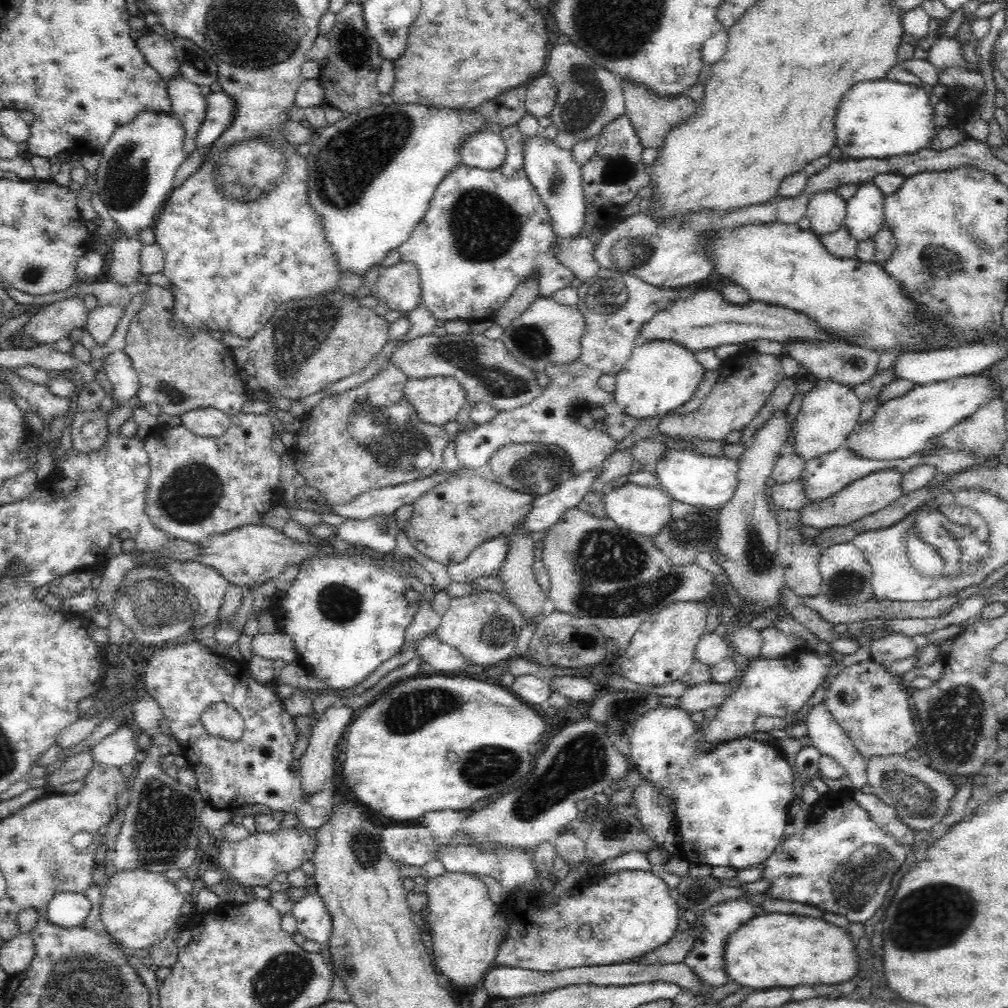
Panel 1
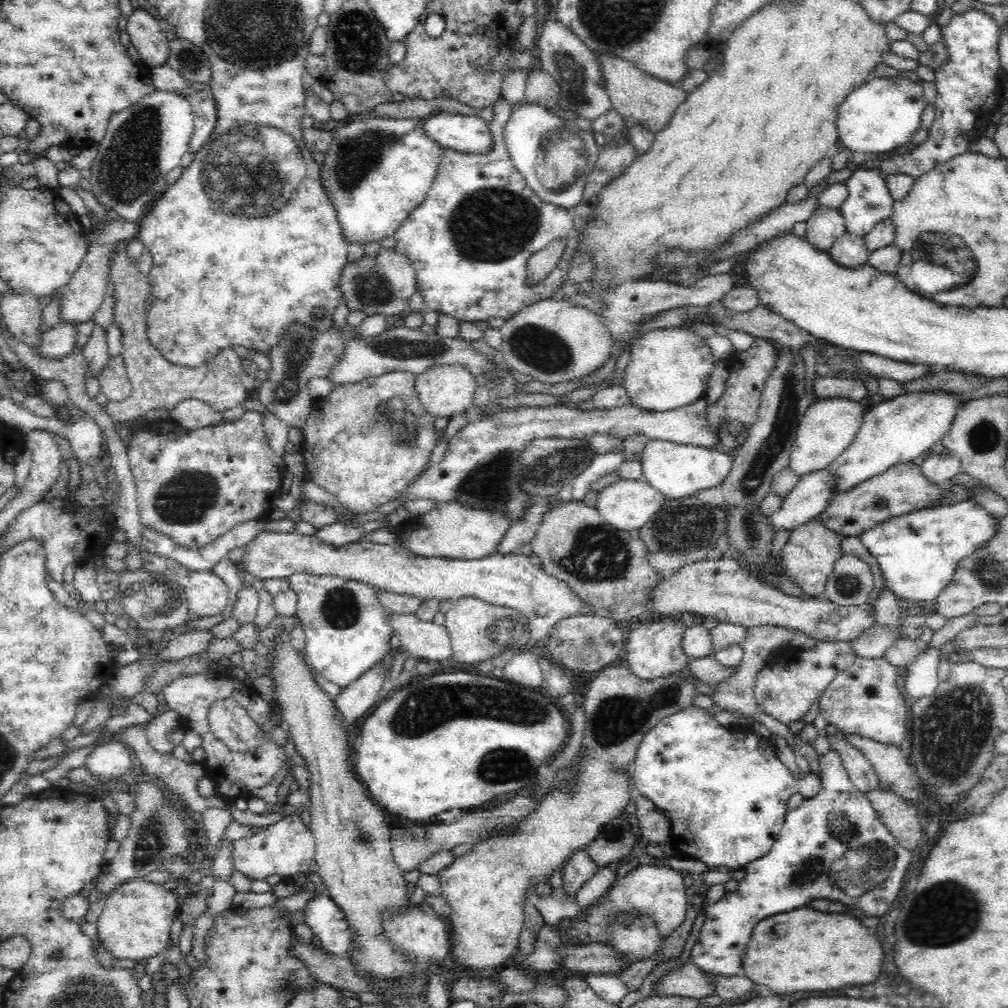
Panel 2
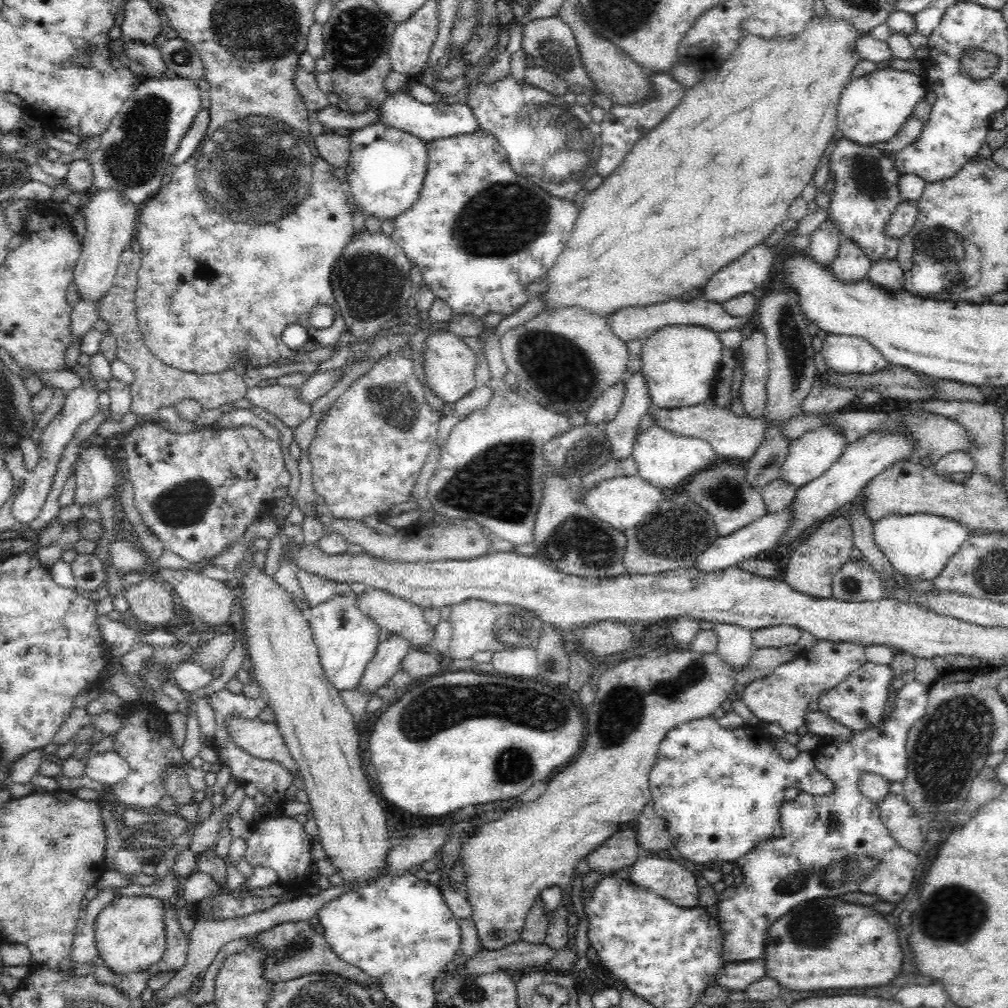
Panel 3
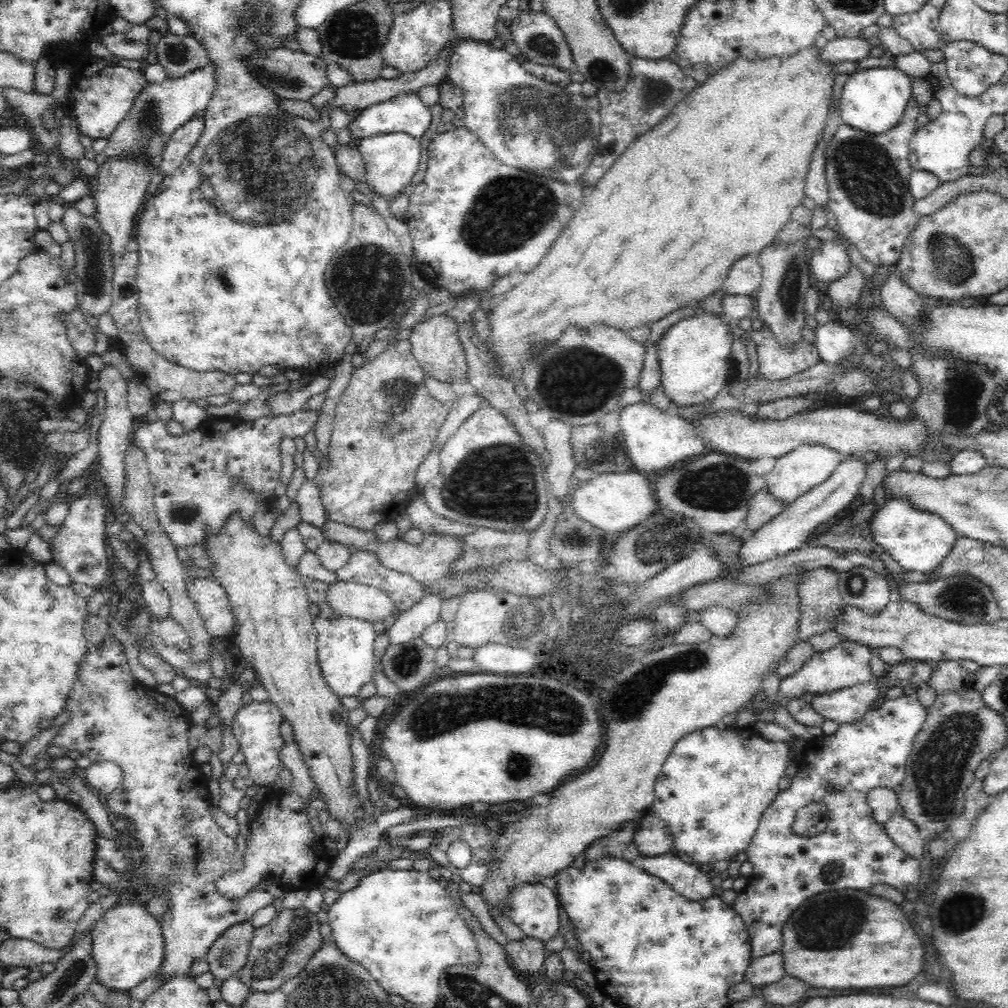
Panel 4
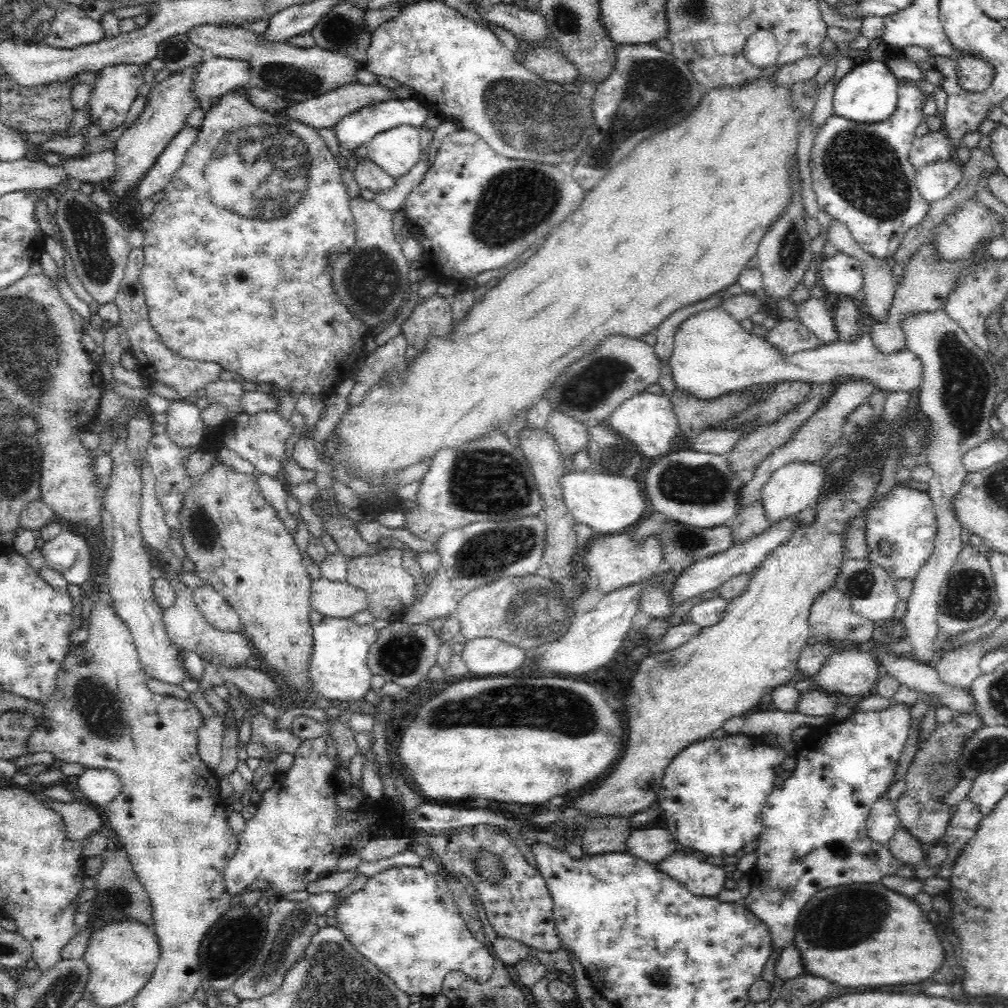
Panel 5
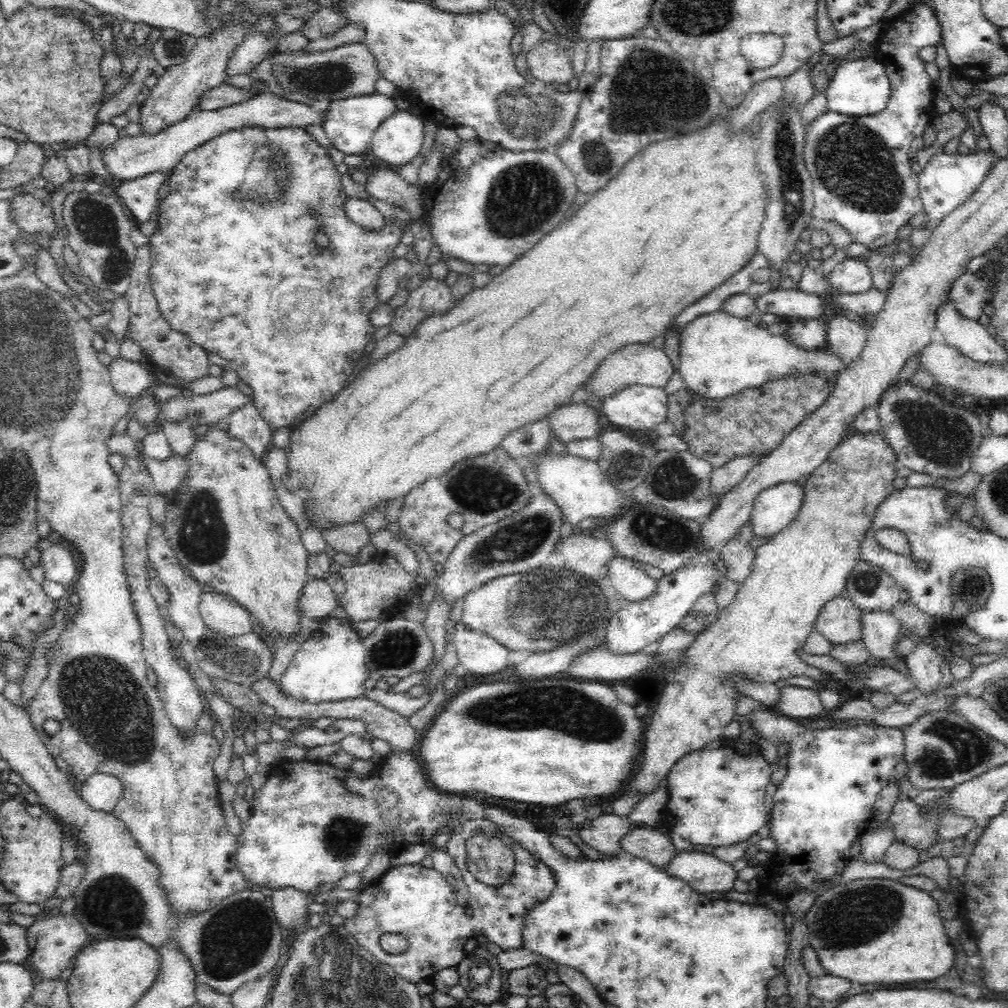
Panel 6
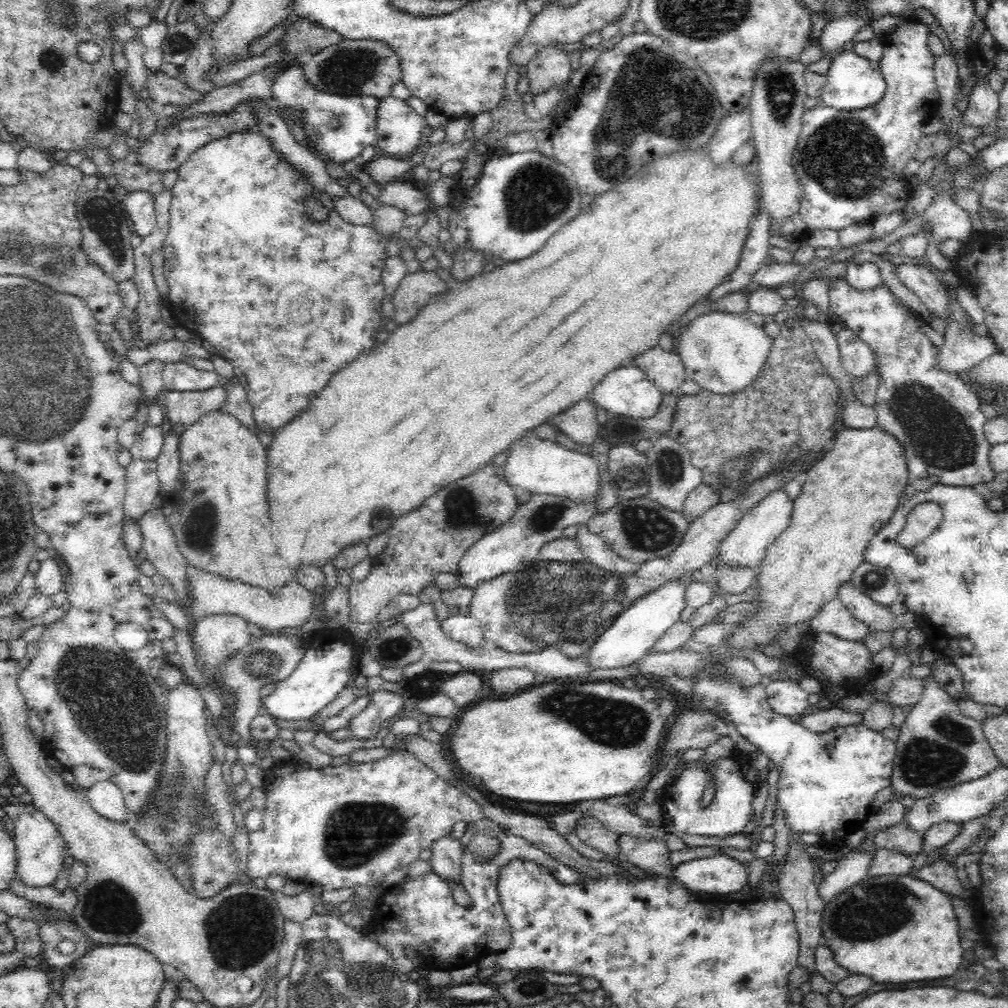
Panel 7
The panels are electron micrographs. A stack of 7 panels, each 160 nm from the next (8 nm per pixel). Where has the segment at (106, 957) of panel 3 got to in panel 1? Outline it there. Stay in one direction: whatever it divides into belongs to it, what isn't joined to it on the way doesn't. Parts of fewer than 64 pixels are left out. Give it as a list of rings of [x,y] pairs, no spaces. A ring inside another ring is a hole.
[[[142,869],[116,872],[103,890],[108,892],[102,892],[100,925],[111,940],[131,952],[160,944],[166,933],[177,925],[181,906],[189,899],[163,874]]]

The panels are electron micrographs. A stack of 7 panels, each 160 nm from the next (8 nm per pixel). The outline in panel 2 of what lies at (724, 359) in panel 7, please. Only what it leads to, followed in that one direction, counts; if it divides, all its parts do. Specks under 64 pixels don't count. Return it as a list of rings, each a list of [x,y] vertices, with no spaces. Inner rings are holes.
[[[664,328],[644,334],[630,349],[632,360],[625,369],[626,401],[644,411],[672,411],[702,399],[714,371],[714,358],[707,340],[692,329]]]

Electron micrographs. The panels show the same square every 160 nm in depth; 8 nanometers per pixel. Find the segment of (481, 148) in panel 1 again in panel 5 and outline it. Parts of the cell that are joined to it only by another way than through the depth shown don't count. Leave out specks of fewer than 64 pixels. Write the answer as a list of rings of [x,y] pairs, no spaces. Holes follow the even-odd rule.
[[[415,98],[382,100],[382,102],[376,102],[376,104],[362,106],[360,110],[344,116],[332,129],[334,129],[334,135],[337,138],[338,144],[342,146],[342,148],[345,148],[345,150],[354,151],[360,148],[362,144],[370,142],[376,134],[390,131],[390,128],[409,125],[410,127],[420,129],[425,124],[424,122],[426,122],[428,114],[429,110],[426,106],[418,102]]]

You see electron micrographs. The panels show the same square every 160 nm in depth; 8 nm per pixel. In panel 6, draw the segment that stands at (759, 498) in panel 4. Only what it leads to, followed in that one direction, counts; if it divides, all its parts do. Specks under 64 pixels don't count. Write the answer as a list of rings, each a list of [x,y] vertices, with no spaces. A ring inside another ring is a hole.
[[[746,523],[721,549],[721,558],[725,564],[724,578],[738,583],[738,586],[741,586],[751,573],[755,550],[748,546],[750,540],[752,529]]]

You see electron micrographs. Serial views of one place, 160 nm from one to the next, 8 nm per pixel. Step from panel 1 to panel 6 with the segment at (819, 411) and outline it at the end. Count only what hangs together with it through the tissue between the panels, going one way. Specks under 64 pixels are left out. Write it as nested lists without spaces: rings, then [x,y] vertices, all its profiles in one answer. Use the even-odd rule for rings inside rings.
[[[786,481],[763,490],[752,504],[748,525],[752,538],[770,538],[786,528],[802,506],[802,486]]]

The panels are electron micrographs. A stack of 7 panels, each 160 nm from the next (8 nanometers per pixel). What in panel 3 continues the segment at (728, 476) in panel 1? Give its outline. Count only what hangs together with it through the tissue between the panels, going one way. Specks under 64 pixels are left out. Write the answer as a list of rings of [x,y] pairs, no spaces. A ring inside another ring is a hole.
[[[653,424],[650,428],[644,428],[644,430],[636,430],[630,454],[636,462],[637,474],[644,481],[650,482],[652,486],[658,486],[658,488],[682,486],[697,473],[716,465],[723,459],[705,440],[680,436],[657,426],[657,424]]]

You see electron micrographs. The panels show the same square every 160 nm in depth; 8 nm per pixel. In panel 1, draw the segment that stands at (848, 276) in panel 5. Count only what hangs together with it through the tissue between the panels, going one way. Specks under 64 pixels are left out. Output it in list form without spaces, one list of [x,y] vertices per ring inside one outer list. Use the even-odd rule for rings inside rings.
[[[824,191],[810,196],[806,216],[815,235],[833,233],[845,221],[846,200],[838,192]]]

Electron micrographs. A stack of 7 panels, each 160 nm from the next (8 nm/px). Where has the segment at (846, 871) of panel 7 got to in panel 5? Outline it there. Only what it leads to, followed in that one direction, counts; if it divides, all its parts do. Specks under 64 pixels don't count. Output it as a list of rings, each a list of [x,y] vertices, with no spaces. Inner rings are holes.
[[[884,797],[877,800],[867,821],[867,836],[878,844],[889,845],[889,841],[899,827],[892,799]]]

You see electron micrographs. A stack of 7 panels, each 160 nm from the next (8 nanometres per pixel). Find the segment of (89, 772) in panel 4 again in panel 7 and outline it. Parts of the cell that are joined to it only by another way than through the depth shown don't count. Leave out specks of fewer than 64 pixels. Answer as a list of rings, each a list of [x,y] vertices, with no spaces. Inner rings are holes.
[[[100,781],[86,789],[91,808],[99,816],[114,822],[130,823],[132,817],[126,809],[126,802],[116,783]]]

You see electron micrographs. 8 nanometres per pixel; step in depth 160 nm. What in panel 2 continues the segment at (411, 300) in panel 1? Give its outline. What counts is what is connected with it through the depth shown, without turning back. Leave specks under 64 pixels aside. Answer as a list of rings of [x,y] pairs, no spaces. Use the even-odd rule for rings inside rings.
[[[380,248],[374,257],[362,255],[360,259],[347,261],[338,282],[342,301],[349,312],[362,311],[366,316],[381,314],[386,318],[398,314],[406,306],[417,288],[416,271],[409,258],[394,248]]]

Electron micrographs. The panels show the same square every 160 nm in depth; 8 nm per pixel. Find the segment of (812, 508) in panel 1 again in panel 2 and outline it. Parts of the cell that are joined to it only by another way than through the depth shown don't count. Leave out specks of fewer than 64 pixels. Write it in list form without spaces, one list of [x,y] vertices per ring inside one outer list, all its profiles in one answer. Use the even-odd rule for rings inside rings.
[[[913,462],[901,463],[892,466],[879,476],[862,481],[849,491],[832,495],[826,510],[818,517],[826,528],[844,537],[860,536],[885,520],[935,506],[938,500],[946,496],[949,496],[949,489],[946,489],[944,485],[938,486],[930,482],[922,474],[922,466],[916,466]]]

